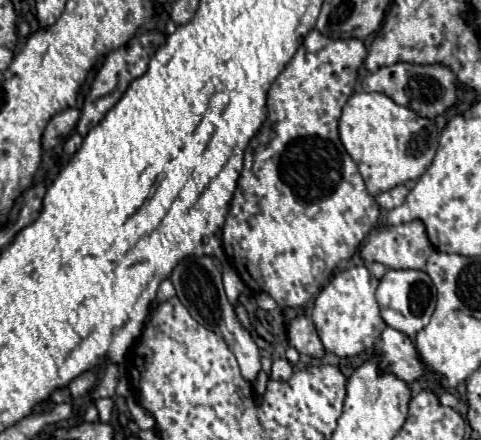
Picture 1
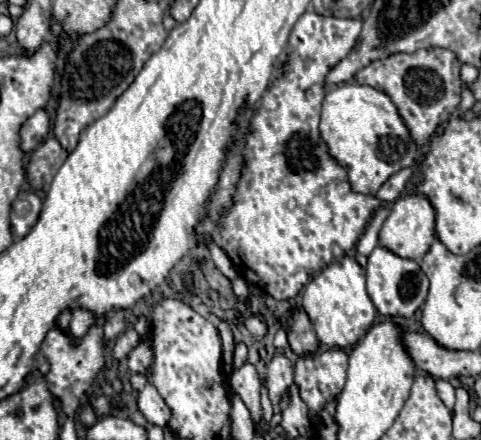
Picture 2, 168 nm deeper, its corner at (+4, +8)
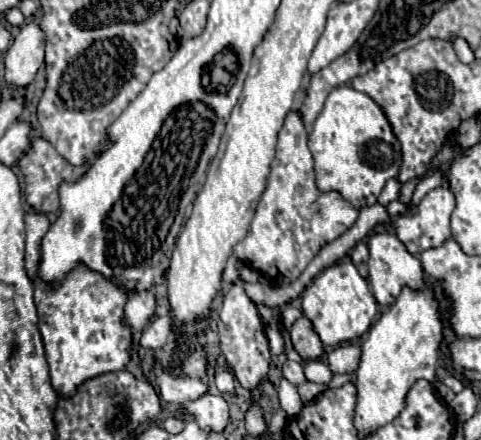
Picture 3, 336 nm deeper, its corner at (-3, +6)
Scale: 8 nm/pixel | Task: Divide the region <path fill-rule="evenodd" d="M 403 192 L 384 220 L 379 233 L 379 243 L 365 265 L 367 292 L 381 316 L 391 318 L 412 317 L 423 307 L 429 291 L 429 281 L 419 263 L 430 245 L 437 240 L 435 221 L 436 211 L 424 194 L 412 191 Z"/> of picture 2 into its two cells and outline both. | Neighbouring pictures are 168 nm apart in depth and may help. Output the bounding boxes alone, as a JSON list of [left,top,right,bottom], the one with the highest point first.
[[379,191,437,263],[364,245,429,318]]

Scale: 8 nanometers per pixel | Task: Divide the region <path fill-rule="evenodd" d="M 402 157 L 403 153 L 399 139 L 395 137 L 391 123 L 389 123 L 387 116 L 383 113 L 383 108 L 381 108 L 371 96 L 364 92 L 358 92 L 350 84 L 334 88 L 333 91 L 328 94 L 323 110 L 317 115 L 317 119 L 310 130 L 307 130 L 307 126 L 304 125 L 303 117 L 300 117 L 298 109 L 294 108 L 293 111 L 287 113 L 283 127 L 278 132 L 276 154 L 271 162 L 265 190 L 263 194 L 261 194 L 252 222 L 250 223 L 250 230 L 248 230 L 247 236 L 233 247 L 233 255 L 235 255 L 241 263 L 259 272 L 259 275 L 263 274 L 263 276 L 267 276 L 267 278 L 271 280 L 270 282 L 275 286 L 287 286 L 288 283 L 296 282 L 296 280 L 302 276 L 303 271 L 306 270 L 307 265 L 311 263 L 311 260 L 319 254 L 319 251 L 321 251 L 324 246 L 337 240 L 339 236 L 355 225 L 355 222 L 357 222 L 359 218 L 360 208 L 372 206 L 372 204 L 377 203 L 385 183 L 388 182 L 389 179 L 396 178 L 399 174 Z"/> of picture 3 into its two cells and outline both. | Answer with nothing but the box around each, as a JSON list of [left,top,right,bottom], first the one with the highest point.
[[308,84,402,208],[232,108,360,286]]

